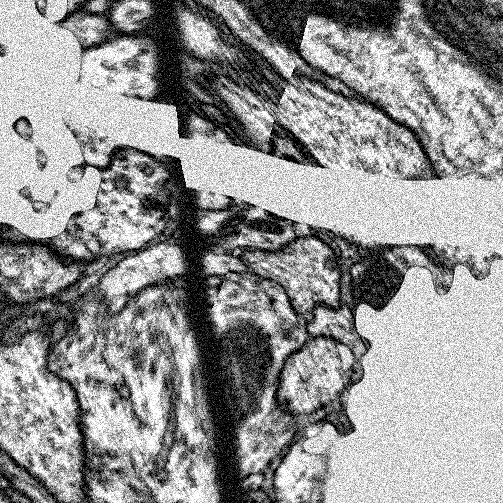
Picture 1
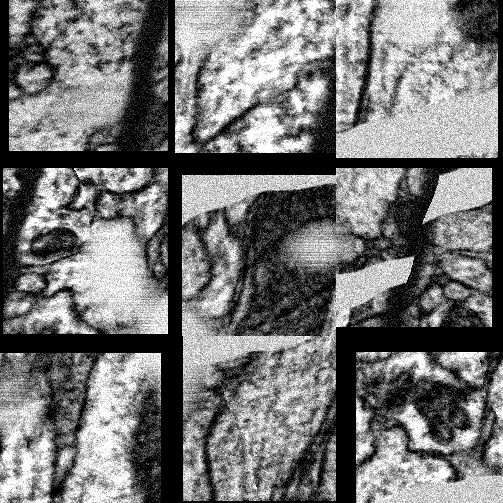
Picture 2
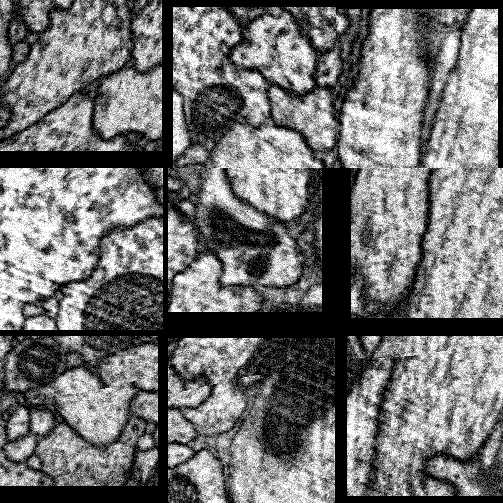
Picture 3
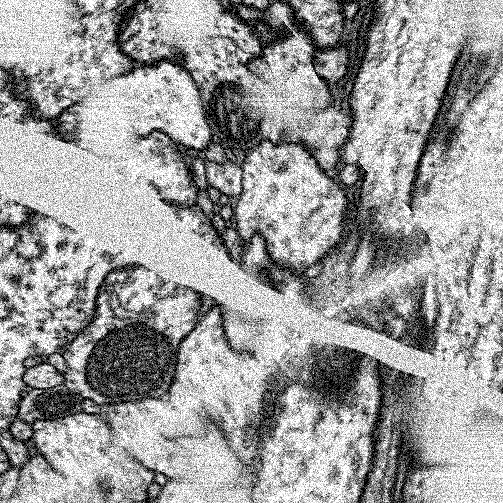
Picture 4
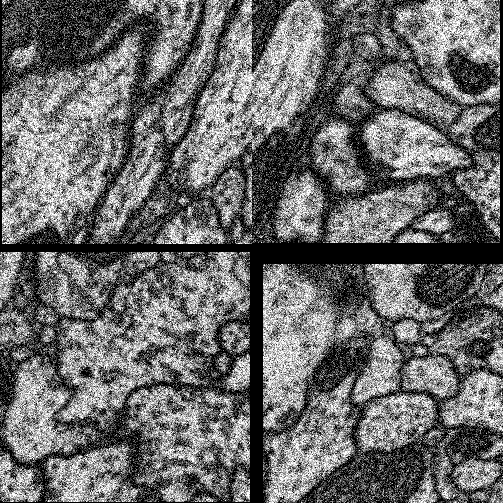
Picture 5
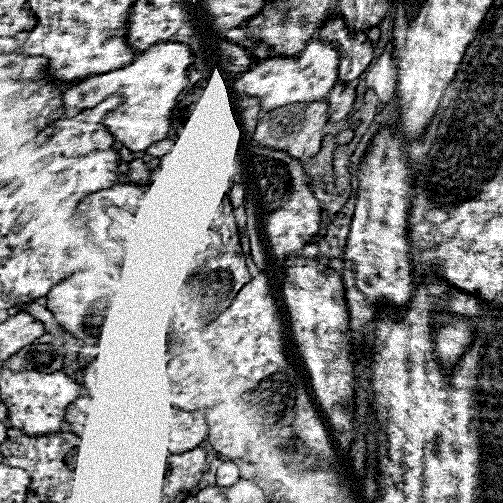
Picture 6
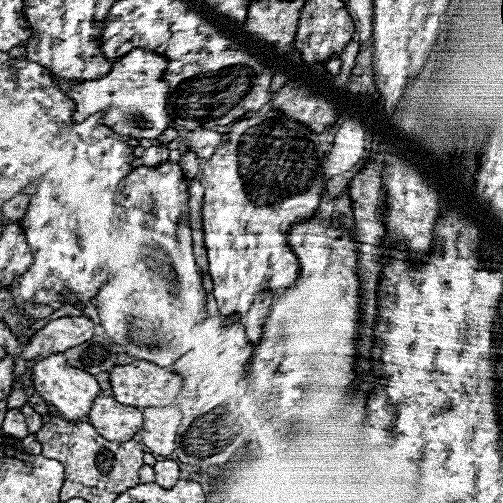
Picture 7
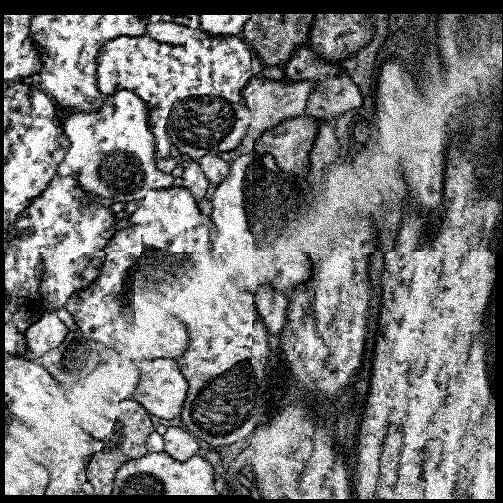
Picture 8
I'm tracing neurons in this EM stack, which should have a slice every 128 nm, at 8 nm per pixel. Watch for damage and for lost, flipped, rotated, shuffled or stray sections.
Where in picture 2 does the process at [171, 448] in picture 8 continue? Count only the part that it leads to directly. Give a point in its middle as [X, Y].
[456, 291]

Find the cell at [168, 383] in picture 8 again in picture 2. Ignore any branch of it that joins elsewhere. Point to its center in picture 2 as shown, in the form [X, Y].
[226, 253]

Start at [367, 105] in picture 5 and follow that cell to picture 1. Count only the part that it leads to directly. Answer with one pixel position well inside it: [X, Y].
[137, 14]

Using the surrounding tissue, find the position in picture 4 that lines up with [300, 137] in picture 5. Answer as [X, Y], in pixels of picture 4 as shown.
[356, 33]

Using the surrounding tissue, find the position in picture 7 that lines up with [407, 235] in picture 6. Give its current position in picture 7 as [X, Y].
[426, 209]

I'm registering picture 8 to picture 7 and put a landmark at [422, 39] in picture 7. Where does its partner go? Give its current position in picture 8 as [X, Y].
[454, 57]

